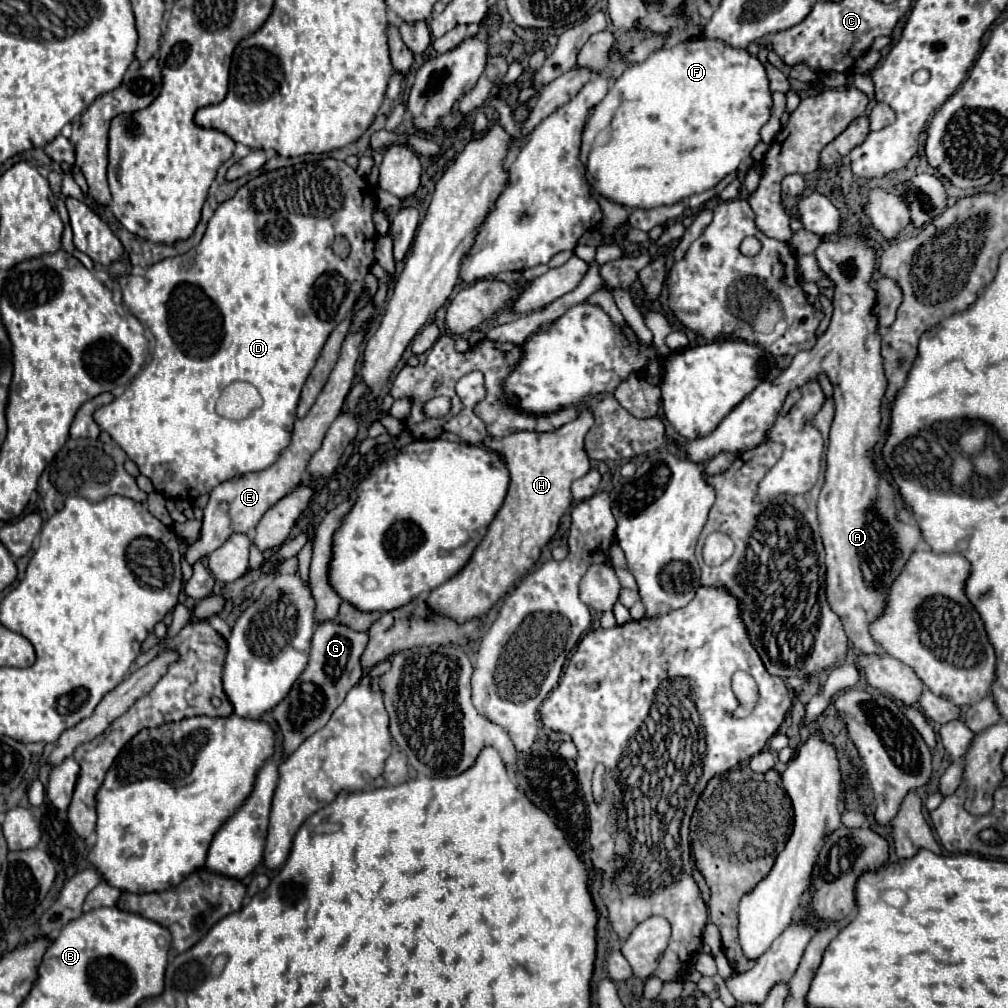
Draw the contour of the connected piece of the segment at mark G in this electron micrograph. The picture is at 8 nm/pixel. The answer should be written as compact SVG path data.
M323 622L321 626L317 626L311 642L307 668L297 678L287 698L279 702L271 712L283 736L281 760L293 754L301 742L305 742L311 734L323 728L329 722L333 710L345 700L347 692L361 680L363 674L361 654L365 646L367 646L367 632L355 632L339 622Z

